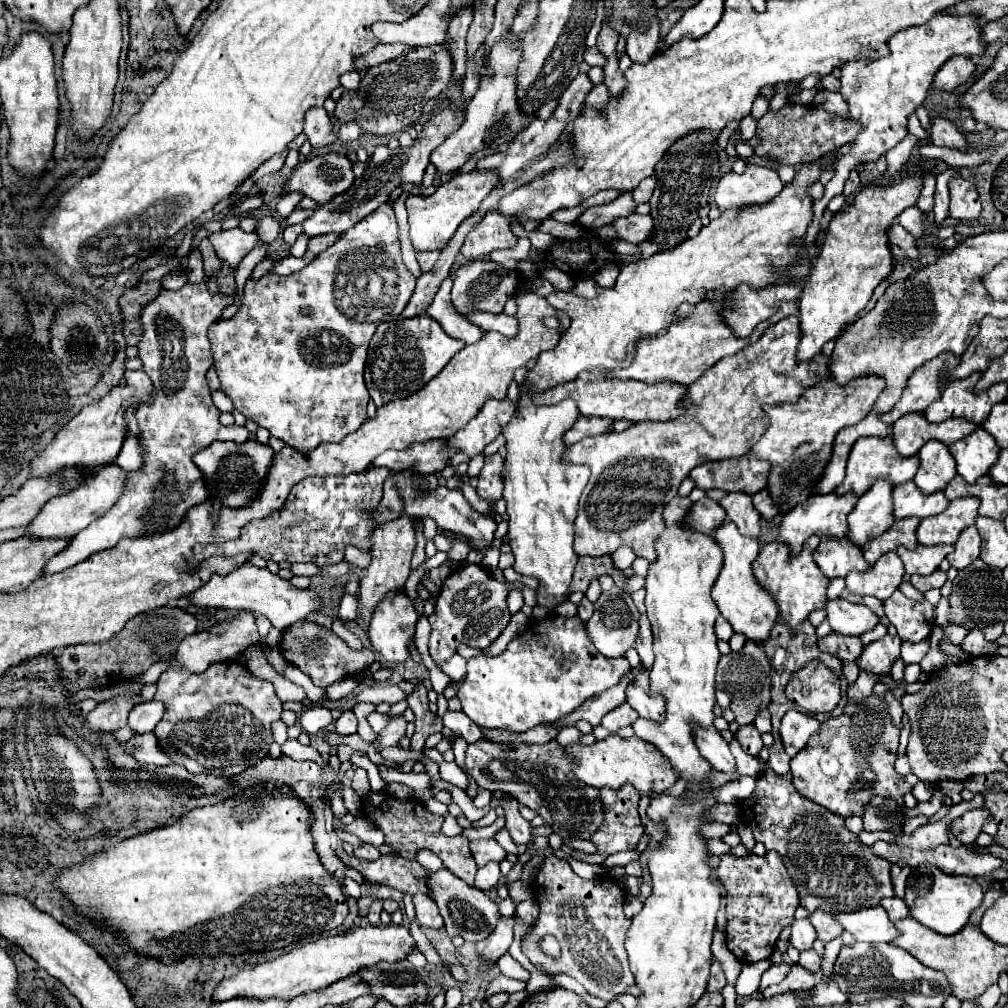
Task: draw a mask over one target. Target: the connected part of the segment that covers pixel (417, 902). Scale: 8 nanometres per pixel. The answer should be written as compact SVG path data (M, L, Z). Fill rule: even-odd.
M418 893L418 895L412 895L412 901L414 901L414 909L416 909L416 919L420 921L420 925L432 927L432 929L444 927L444 921L442 921L442 915L438 913L436 901L430 895Z

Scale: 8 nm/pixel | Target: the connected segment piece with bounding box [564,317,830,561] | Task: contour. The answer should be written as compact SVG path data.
M784 317L778 323L770 325L766 333L752 345L744 347L736 355L728 359L720 359L714 367L710 367L698 381L688 387L688 399L692 407L682 409L682 413L670 421L642 421L634 423L622 433L606 433L598 437L582 439L576 445L570 445L566 451L566 459L572 463L588 465L592 475L584 493L580 497L580 513L576 517L576 537L574 537L574 551L578 555L602 557L612 555L618 547L628 545L636 551L638 557L648 561L656 559L654 541L664 531L662 521L662 505L666 503L666 493L670 493L672 501L678 495L678 487L688 477L688 473L708 461L720 461L730 457L746 455L752 449L752 443L764 435L764 427L768 427L768 417L764 415L764 405L778 405L796 401L806 387L814 387L820 381L830 377L828 355L816 355L816 359L804 363L796 359L798 343L800 343L800 321L798 317Z

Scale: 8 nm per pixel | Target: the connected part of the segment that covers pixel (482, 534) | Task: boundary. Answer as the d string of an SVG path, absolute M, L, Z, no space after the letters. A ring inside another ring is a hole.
M396 471L392 473L392 477L396 479L396 487L400 491L400 497L404 499L404 515L408 517L432 517L436 521L438 527L442 527L444 531L452 531L458 533L462 537L466 537L466 543L472 549L490 549L492 541L494 541L494 531L498 527L498 523L492 517L484 517L480 513L476 513L468 501L464 499L462 491L450 491L450 489L436 489L430 493L418 493L418 487L414 485L414 473L416 471Z

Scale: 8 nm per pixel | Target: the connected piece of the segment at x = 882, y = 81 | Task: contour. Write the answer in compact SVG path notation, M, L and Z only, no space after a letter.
M936 13L924 25L898 31L888 41L888 45L890 45L890 53L882 59L876 59L870 63L850 61L842 67L840 93L848 101L850 119L860 123L864 129L852 141L850 153L840 155L836 159L836 165L832 167L834 177L824 187L826 195L822 199L814 201L814 221L808 227L808 233L804 237L806 245L816 241L816 237L820 233L822 213L826 211L828 201L834 195L842 193L848 173L864 161L880 159L908 135L908 115L912 115L926 99L926 93L934 81L936 71L954 55L974 57L974 55L982 55L988 47L988 43L984 41L984 35L982 35L982 25L980 25L978 15L946 15L946 13Z

